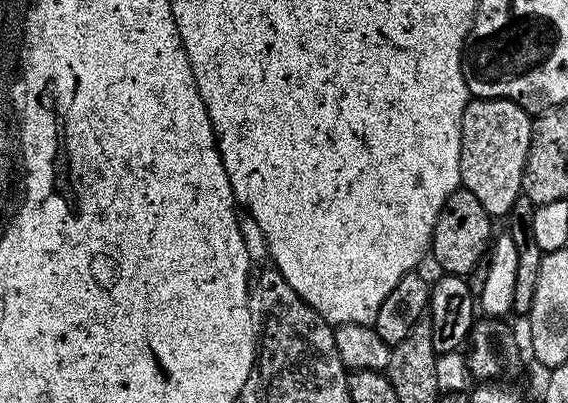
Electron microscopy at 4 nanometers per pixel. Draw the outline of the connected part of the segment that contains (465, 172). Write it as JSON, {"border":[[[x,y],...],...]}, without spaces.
{"border":[[[475,98],[464,108],[460,128],[461,185],[480,204],[491,219],[502,218],[517,202],[522,192],[524,164],[532,140],[532,114],[519,102],[507,98]]]}

